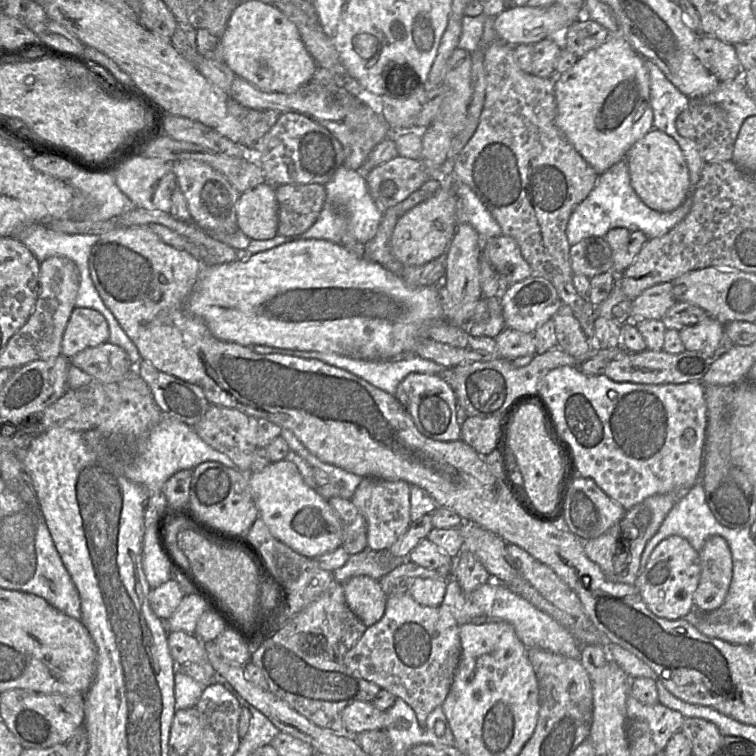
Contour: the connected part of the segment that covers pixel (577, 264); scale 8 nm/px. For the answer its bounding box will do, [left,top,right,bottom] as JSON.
[570,236,613,278]

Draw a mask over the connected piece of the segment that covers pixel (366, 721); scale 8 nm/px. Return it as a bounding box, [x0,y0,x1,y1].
[341,701,386,735]

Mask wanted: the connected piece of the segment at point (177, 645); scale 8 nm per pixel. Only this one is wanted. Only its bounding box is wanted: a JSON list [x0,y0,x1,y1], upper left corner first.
[168,631,216,674]

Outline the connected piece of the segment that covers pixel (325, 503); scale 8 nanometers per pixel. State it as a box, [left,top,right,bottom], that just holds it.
[248,459,343,558]

